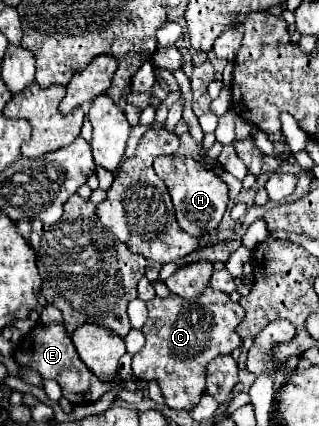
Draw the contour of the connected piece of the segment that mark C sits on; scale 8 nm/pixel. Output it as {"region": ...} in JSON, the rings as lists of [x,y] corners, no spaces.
{"region":[[[207,288],[197,300],[185,300],[177,294],[169,294],[169,298],[155,296],[147,302],[147,310],[149,320],[143,326],[147,342],[133,354],[133,374],[145,382],[157,382],[169,408],[191,410],[205,392],[205,366],[215,356],[231,354],[239,348],[241,338],[235,328],[245,318],[245,310],[229,294],[213,288]]]}

